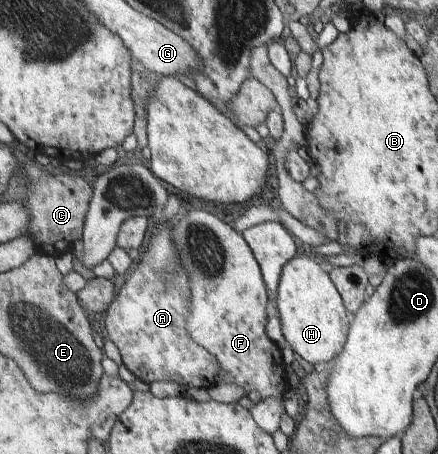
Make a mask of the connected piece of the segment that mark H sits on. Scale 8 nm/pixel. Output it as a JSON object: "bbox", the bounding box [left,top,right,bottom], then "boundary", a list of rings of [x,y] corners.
{"bbox":[274,257,350,365],"boundary":[[[311,257],[293,258],[283,270],[274,296],[277,303],[275,313],[287,344],[312,365],[330,365],[347,341],[350,324],[345,317],[342,296],[331,281],[328,268]]]}

